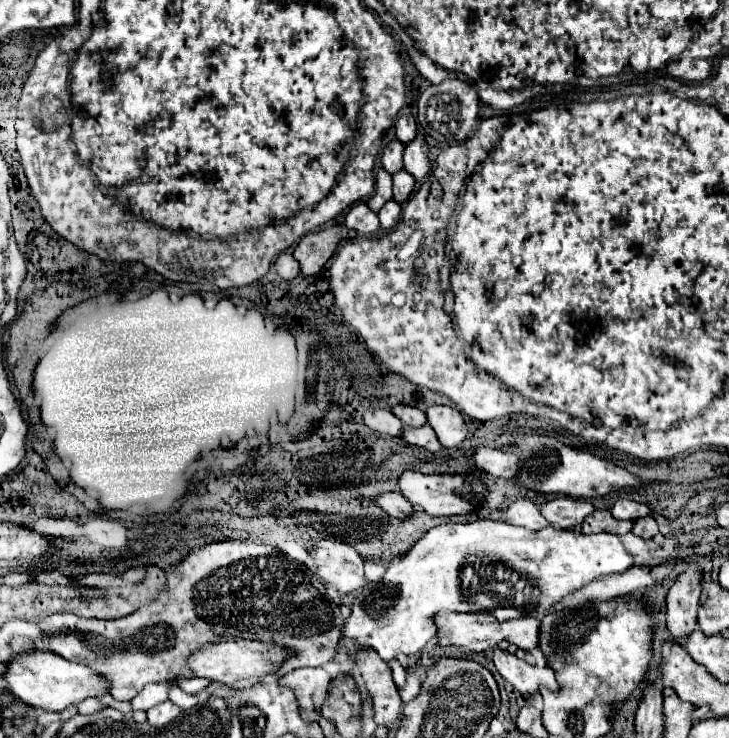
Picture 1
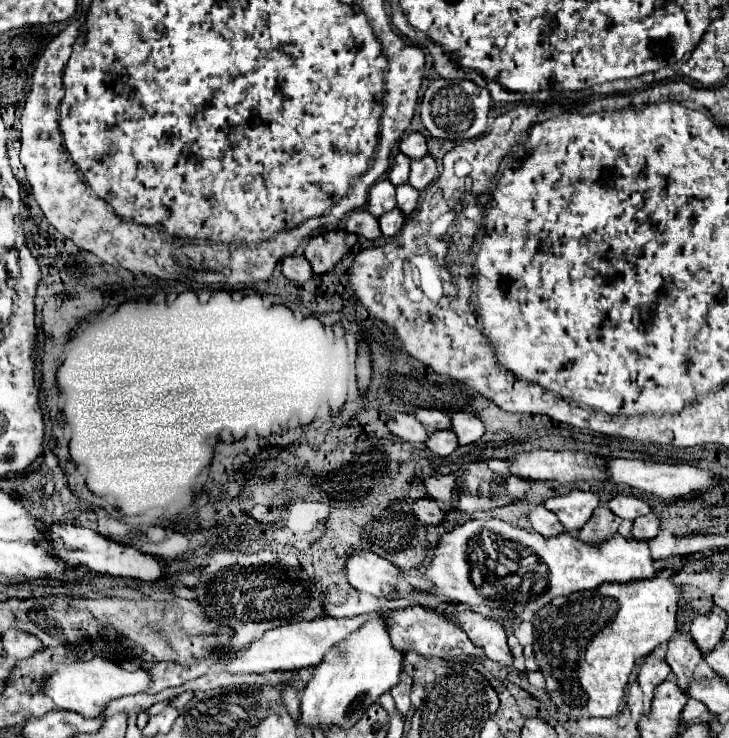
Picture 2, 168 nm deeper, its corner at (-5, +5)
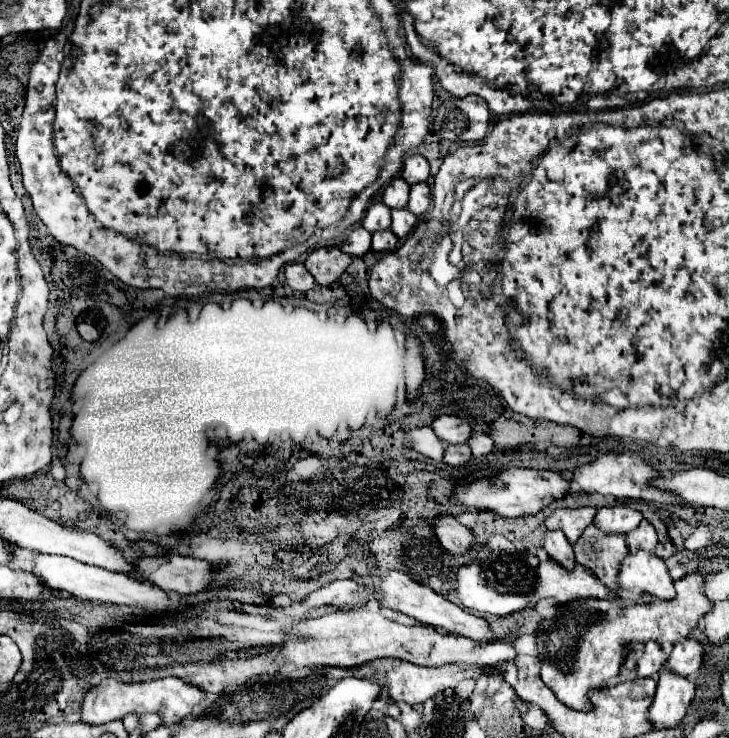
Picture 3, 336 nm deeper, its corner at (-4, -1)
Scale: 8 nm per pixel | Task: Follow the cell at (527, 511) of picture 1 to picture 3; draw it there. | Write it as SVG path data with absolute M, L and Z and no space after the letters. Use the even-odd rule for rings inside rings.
M560 530L544 534L544 550L550 554L550 558L554 562L558 562L560 566L564 566L566 570L574 568L576 562L574 562L572 544L566 540L566 536Z

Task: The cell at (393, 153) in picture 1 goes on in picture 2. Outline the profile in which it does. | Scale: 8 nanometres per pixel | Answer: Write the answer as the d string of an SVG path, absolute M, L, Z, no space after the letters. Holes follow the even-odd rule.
M399 152L395 156L395 162L391 166L391 172L389 172L389 180L399 186L399 184L405 184L409 178L409 160L407 156L403 156L403 152Z

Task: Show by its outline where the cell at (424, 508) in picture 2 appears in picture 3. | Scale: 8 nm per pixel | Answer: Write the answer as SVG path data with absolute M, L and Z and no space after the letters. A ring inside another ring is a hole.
M440 516L434 520L434 532L440 544L452 554L464 554L474 544L474 534L470 528L462 526L454 516Z

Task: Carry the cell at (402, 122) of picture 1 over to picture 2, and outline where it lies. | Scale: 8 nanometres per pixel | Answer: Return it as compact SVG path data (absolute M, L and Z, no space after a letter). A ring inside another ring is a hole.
M407 132L399 144L401 152L409 158L423 158L427 154L427 142L425 142L425 136L421 132Z

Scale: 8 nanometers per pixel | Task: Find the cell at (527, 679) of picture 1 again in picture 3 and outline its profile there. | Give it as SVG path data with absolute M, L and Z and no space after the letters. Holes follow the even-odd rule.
M388 570L384 576L378 578L378 588L384 592L384 600L382 600L382 608L390 608L390 610L398 610L406 616L416 618L422 624L434 626L434 628L444 628L452 634L458 636L466 636L472 640L480 640L480 642L488 642L488 640L496 640L496 636L492 634L490 626L486 620L482 620L480 616L474 616L470 612L464 612L460 606L452 604L450 600L446 600L442 594L430 590L428 586L422 586L418 582L414 582L408 574L404 572L396 572L396 570Z

